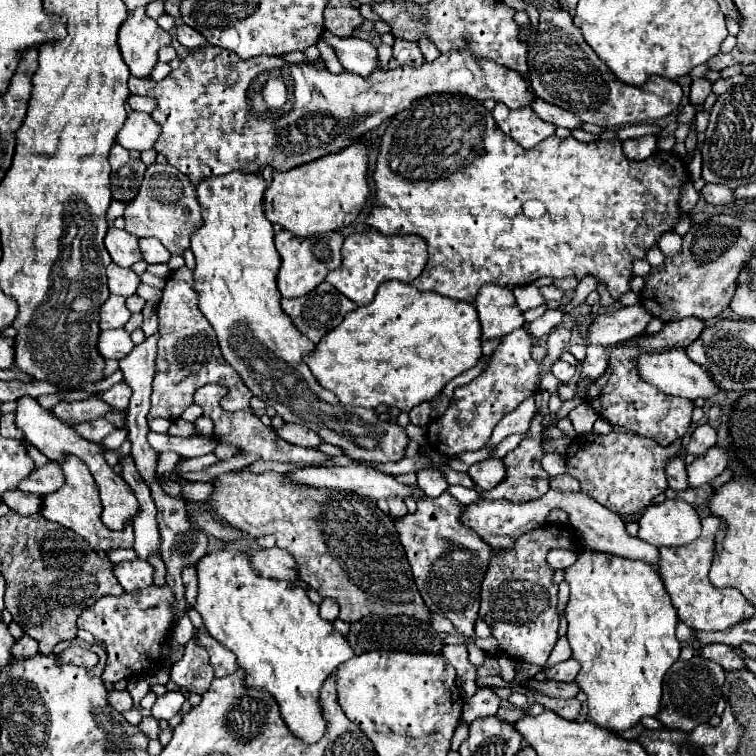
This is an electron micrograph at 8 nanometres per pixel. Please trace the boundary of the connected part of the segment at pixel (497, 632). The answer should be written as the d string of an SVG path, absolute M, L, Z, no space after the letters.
M545 524L541 528L535 528L523 536L517 538L513 550L493 550L491 562L487 568L487 574L481 584L481 608L479 618L485 620L485 624L491 628L493 638L499 644L499 650L503 650L505 656L523 660L527 664L543 666L557 642L557 628L559 628L559 616L557 616L557 584L551 582L553 568L545 562L545 554L551 548L579 548L575 542L575 530L569 524Z

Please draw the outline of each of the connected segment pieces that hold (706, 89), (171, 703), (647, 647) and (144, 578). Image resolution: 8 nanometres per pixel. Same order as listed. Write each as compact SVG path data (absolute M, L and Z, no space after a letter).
M705 78L693 80L693 84L691 84L691 94L689 94L689 102L691 102L693 106L703 104L709 94L711 94L711 82L707 82Z
M167 692L165 696L159 696L157 702L153 704L151 716L155 720L159 720L159 722L161 720L169 720L171 716L175 716L179 712L179 708L181 708L183 702L185 702L183 694L179 694L179 692Z
M581 550L577 556L577 562L569 568L565 568L565 582L571 588L569 594L569 604L565 608L565 618L567 618L567 640L571 644L573 650L573 658L581 664L581 672L577 674L577 682L581 686L581 690L587 694L587 706L589 706L589 716L595 724L613 730L613 732L623 732L627 728L631 728L633 724L637 724L643 716L655 716L659 712L659 702L661 702L661 684L663 684L663 676L665 672L677 662L681 646L679 640L675 638L675 626L677 626L677 614L675 608L671 606L671 600L667 598L665 586L661 582L661 576L653 570L653 566L649 566L643 560L629 560L629 558L619 558L613 554L603 554L603 552L595 552L595 550Z
M141 558L115 564L113 574L125 592L143 590L143 588L151 586L151 582L153 582L153 566L149 562L143 562Z

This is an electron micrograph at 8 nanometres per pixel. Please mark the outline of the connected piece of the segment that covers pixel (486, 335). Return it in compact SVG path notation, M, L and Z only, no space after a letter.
M483 286L475 298L475 308L479 312L483 340L505 336L525 324L513 292L503 286Z

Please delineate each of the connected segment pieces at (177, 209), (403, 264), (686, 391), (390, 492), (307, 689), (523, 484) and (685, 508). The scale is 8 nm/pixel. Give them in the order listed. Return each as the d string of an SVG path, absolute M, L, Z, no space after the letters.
M151 164L145 172L143 184L135 200L131 200L125 208L125 230L137 238L157 238L171 254L183 254L189 248L191 234L203 224L199 202L195 198L195 186L191 186L189 178L175 170L171 164Z
M369 230L365 234L353 234L345 238L341 256L341 266L327 274L325 280L355 304L369 304L379 284L387 280L413 282L423 272L427 264L427 244L419 236L385 236L377 230Z
M683 348L639 356L639 374L645 382L653 384L655 388L659 388L661 392L671 394L671 396L681 396L687 400L695 400L695 398L709 400L719 394L719 386L713 382L711 374L707 374L707 370L703 370L703 366L689 360Z
M349 464L345 468L339 468L339 466L333 466L333 468L325 468L325 466L317 466L317 468L303 468L303 470L297 470L297 472L289 472L289 478L293 482L301 482L301 484L309 484L309 486L325 486L325 488L339 488L339 490L349 490L349 492L355 492L355 494L361 494L361 496L367 496L367 498L373 498L373 500L379 500L379 498L391 498L391 496L399 496L399 498L423 498L425 494L421 494L423 490L419 490L417 486L405 486L405 484L399 484L391 474L385 474L385 472L379 472L375 468L369 468L365 464Z
M213 550L199 560L195 570L199 578L199 596L195 610L201 614L205 630L209 630L209 634L219 644L235 652L237 664L247 672L247 680L251 682L251 686L269 690L275 696L289 730L307 744L315 744L325 732L325 720L319 708L319 688L327 680L327 676L337 670L341 662L353 656L349 642L339 632L335 632L331 622L319 616L319 606L307 598L305 588L293 582L261 578L259 574L255 574L249 554L243 550Z
M539 414L531 420L529 436L513 452L509 452L505 456L507 478L499 484L499 488L489 490L489 492L483 492L483 498L487 498L487 500L509 500L509 502L515 502L517 504L517 502L535 500L535 498L543 496L549 490L549 474L541 468L541 456L543 456L543 450L541 450L541 432L543 432L541 420L543 418Z
M681 498L649 506L641 516L639 538L653 546L683 546L699 538L701 520L693 506Z

